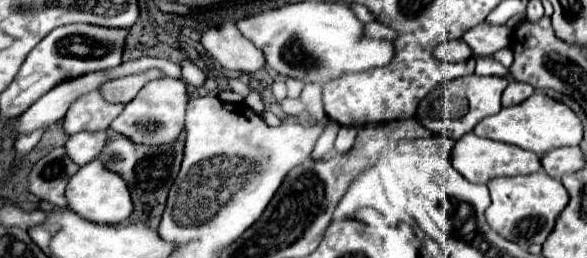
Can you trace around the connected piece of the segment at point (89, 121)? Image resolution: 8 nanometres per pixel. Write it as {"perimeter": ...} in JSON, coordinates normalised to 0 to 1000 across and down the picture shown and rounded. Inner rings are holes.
{"perimeter":[[[158,345],[138,368],[107,453],[107,508],[114,523],[135,508],[179,508],[189,469],[210,430],[210,399],[186,399],[172,368],[172,345]]]}

